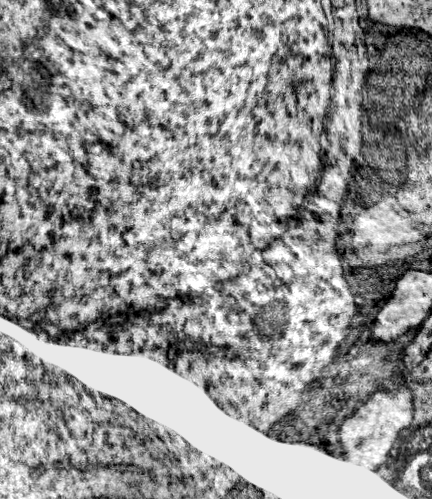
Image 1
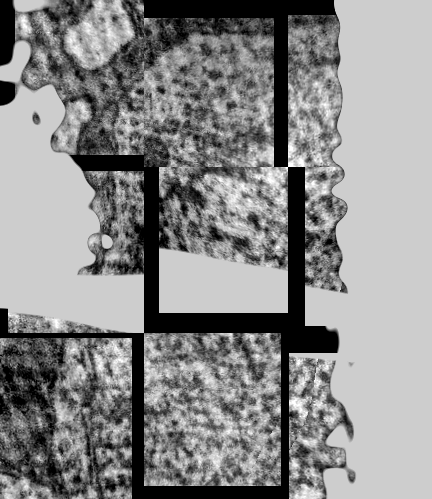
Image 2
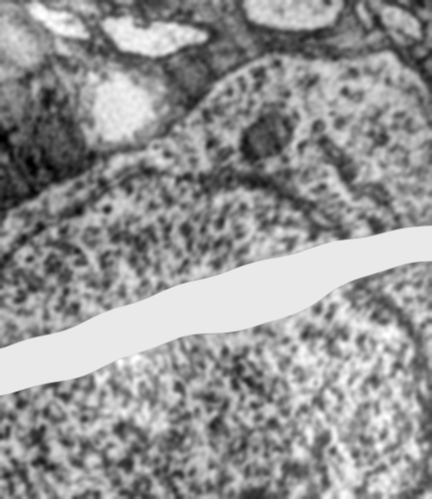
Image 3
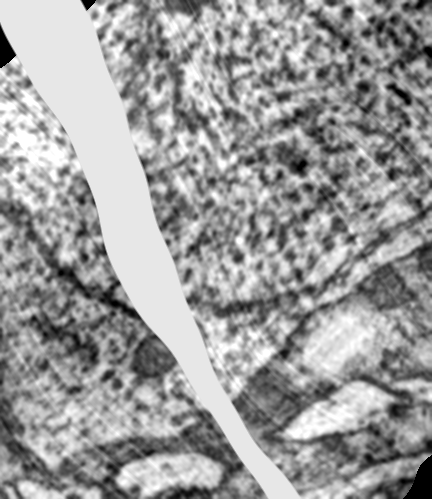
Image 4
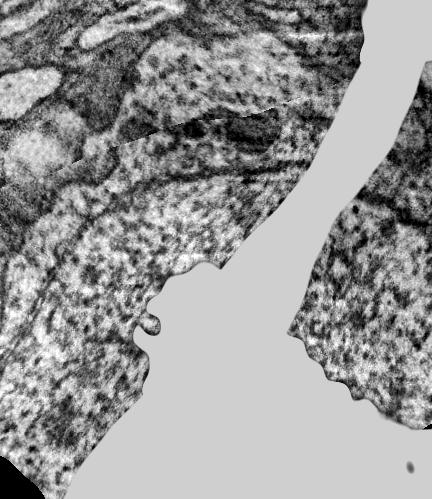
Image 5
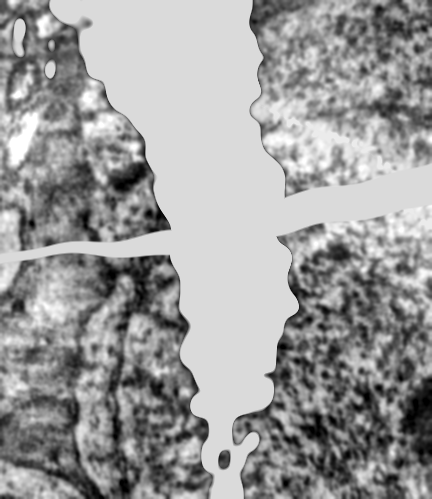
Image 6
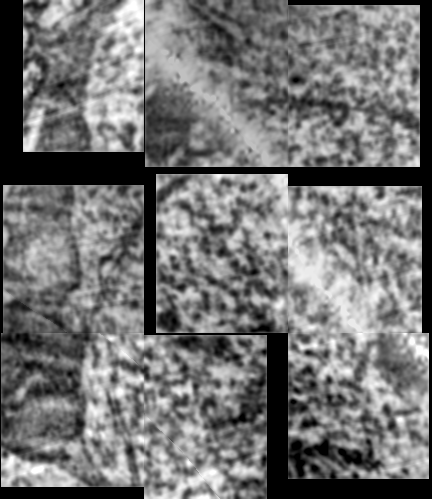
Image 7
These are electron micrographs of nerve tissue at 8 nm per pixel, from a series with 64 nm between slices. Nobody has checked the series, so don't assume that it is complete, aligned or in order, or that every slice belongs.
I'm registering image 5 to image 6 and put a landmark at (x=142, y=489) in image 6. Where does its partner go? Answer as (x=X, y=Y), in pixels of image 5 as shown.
(x=36, y=338)

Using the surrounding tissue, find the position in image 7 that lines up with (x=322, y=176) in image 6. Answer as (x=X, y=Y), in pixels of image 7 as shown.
(x=289, y=156)

